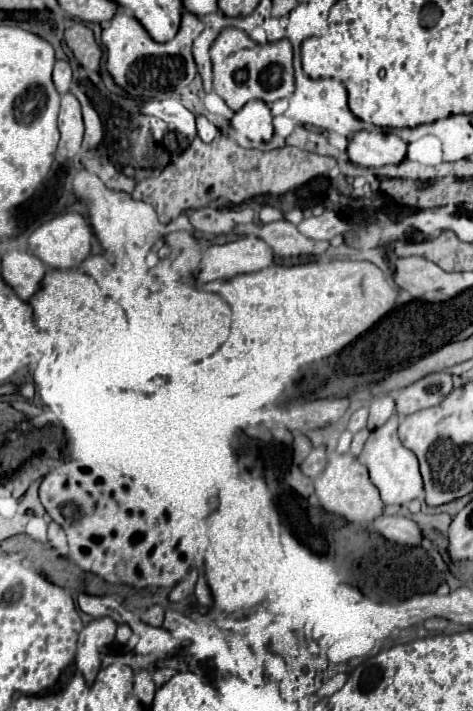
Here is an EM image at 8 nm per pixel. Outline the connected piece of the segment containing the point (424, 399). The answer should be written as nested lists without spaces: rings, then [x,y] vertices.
[[[436,372],[428,374],[422,380],[398,390],[394,394],[396,398],[396,412],[398,414],[414,414],[418,410],[436,406],[452,392],[452,376],[448,372]]]

